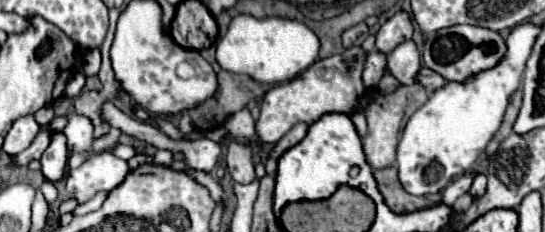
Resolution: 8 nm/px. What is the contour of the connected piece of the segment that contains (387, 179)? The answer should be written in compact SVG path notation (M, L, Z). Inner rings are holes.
M395 167L377 169L377 171L373 171L373 175L379 183L379 191L381 191L387 207L395 213L411 213L411 211L427 209L427 207L433 207L441 201L441 193L423 195L423 197L413 197L413 195L405 193L405 189L401 187L401 183L397 179Z

